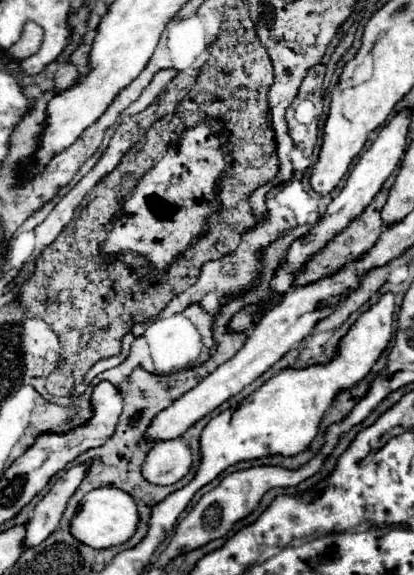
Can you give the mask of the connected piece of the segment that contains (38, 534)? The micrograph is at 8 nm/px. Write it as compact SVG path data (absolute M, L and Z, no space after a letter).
M92 460L76 464L70 470L66 470L64 476L56 480L56 484L50 488L50 492L36 504L34 516L30 518L28 528L26 528L26 538L24 538L26 548L40 544L54 532L70 496L86 478L86 474L90 472L90 466L92 466Z

